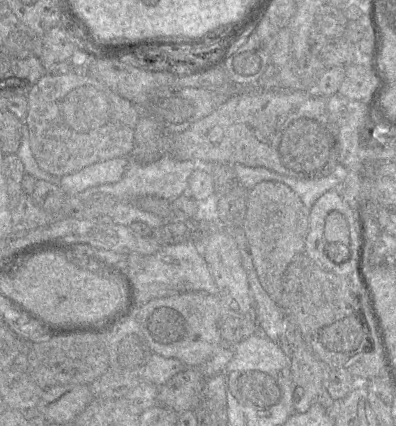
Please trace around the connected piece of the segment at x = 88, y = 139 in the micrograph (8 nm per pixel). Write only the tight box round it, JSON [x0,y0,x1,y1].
[25,70,139,177]

